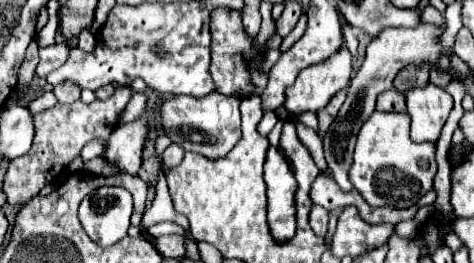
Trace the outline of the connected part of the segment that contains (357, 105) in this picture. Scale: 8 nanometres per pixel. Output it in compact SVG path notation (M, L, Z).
M422 22L416 28L386 28L378 38L374 38L368 44L366 60L352 78L346 102L342 104L338 118L334 120L332 128L324 134L326 162L328 162L328 168L334 176L334 180L342 188L342 192L354 190L352 182L348 180L348 172L350 172L350 166L352 166L352 152L354 152L358 130L364 124L364 120L374 112L374 104L376 104L378 94L392 88L392 80L400 72L400 68L404 68L408 64L420 64L422 60L428 60L432 66L440 64L442 68L450 68L448 58L446 58L446 50L442 50L436 44L440 34L442 34L442 28L432 28L432 24Z

